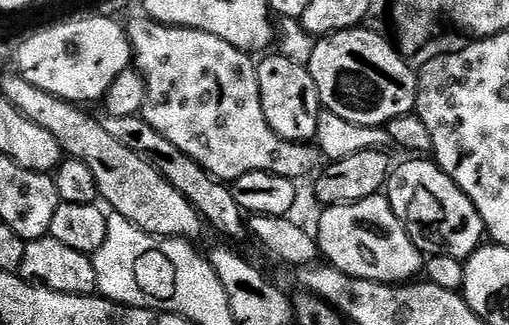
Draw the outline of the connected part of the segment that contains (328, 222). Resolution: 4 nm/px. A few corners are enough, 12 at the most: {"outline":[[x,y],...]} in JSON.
{"outline":[[383,194],[323,208],[318,251],[376,283],[406,283],[422,252]]}

